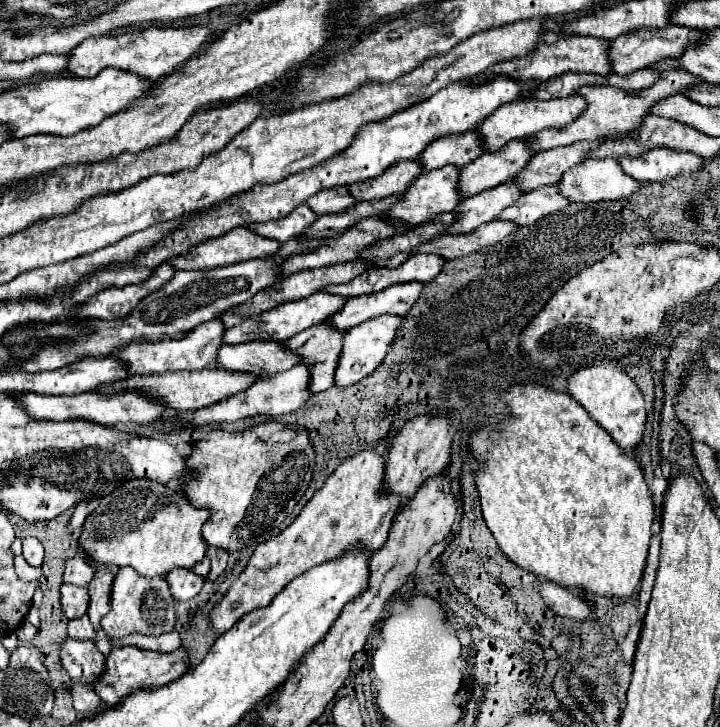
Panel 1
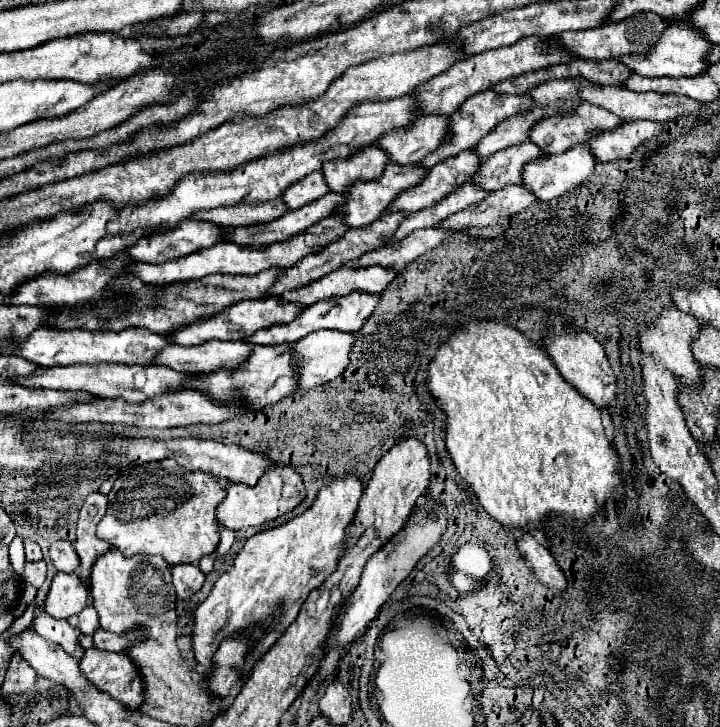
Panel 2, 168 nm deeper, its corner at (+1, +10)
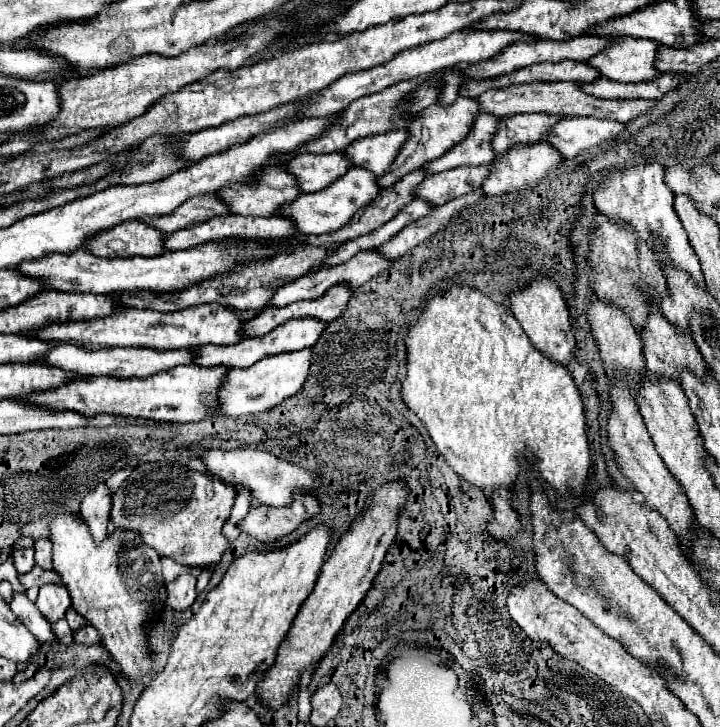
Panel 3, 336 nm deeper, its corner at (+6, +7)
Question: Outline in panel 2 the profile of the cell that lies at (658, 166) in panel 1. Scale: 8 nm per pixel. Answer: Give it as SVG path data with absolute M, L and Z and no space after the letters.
M635 120L631 124L623 124L615 130L597 134L589 138L591 152L601 162L613 162L613 160L627 160L635 150L649 142L651 138L659 136L663 130L657 122L651 120Z

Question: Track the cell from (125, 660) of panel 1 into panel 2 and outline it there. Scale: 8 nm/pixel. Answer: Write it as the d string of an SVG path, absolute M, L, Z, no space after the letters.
M91 646L81 658L81 668L97 688L109 692L127 708L143 704L143 676L127 652L103 652Z

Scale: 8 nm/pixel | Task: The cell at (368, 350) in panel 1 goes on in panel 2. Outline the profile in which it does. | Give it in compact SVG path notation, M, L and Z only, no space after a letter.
M335 330L311 332L311 336L297 340L293 344L293 350L299 358L297 362L299 364L299 388L315 388L343 374L351 360L351 350L355 346L355 340L357 340L357 332L335 332Z

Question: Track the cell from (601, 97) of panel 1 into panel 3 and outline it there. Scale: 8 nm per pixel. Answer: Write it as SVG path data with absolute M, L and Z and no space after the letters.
M494 115L476 117L474 125L470 127L470 133L460 143L450 147L450 151L446 151L442 157L422 165L422 171L434 175L460 165L488 165L496 155L490 147L490 137L494 135L498 121L500 117Z

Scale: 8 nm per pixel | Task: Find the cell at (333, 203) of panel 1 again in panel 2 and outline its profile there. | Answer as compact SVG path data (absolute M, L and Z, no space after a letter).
M313 172L311 176L305 176L303 180L295 182L291 188L287 188L287 192L283 194L283 202L287 202L287 206L291 210L297 210L309 202L323 198L327 192L329 192L329 188L327 188L323 172Z

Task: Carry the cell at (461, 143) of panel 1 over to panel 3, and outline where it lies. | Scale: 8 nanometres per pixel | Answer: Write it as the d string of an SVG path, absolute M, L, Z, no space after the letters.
M390 129L386 133L362 137L350 143L350 147L342 151L342 155L352 161L352 167L362 167L372 171L374 175L382 175L390 169L402 143L406 141L406 135L408 133L404 129Z

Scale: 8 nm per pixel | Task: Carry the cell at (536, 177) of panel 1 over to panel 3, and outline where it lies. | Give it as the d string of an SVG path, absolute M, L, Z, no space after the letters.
M478 165L478 167L458 167L436 175L428 175L424 183L416 187L416 197L438 207L446 201L476 191L488 173L490 165Z

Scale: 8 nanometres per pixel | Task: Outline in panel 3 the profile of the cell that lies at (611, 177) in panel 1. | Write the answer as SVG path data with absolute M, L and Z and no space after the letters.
M526 143L526 145L518 145L518 147L510 147L510 151L496 155L490 163L490 175L482 181L482 191L486 195L506 195L510 191L526 191L530 187L536 187L540 183L540 179L552 171L558 163L562 161L562 157L558 155L558 151L554 151L552 145L548 143Z

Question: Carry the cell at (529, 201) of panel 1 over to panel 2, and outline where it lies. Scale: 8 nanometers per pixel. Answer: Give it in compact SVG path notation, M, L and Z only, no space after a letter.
M513 184L497 192L491 192L483 202L473 204L471 208L449 216L437 228L445 228L445 230L463 230L467 226L483 228L483 226L497 224L497 220L501 218L511 218L533 204L537 204L535 194L527 192L523 184Z

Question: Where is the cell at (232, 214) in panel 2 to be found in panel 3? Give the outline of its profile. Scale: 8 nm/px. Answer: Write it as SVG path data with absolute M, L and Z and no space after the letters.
M198 195L198 199L188 199L186 203L182 203L182 207L174 211L174 215L162 215L162 219L142 219L142 223L154 223L158 231L174 233L192 223L208 221L218 215L230 215L224 203L214 199L212 195Z

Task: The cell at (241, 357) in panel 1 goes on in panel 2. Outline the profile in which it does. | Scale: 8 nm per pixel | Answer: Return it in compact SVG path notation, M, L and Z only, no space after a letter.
M207 340L197 346L169 346L165 348L153 364L165 364L179 372L217 372L243 366L247 356L251 356L255 344L247 344L245 340L239 342L223 342L223 340Z

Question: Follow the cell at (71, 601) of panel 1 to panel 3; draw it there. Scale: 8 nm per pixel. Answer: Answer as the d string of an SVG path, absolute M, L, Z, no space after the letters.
M42 585L40 587L40 595L36 599L36 605L40 609L40 613L50 621L58 621L64 617L66 609L72 605L70 603L70 595L66 591L64 585Z

